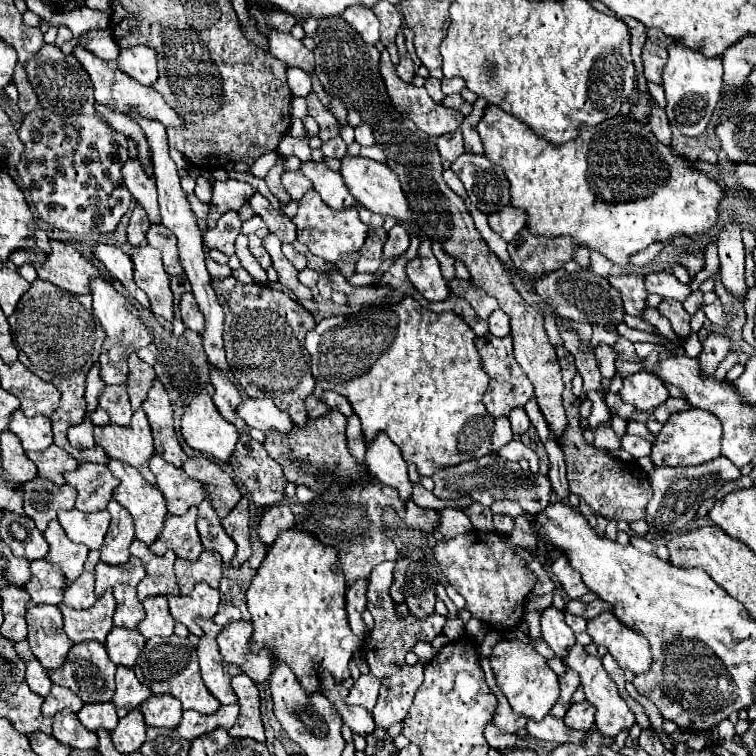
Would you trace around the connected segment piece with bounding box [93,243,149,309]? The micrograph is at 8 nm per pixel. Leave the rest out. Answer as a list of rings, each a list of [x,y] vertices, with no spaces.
[[[95,243],[93,245],[93,255],[107,267],[107,271],[119,279],[125,289],[145,307],[149,309],[149,299],[147,295],[137,287],[137,283],[133,281],[133,263],[131,259],[127,257],[127,253],[117,247],[117,245],[107,245],[107,243]]]

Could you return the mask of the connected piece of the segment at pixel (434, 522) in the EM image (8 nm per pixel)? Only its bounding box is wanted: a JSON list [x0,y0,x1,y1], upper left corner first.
[293,479,439,585]

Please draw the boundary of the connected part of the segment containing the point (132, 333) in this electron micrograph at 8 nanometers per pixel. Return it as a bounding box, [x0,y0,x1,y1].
[91,277,151,385]

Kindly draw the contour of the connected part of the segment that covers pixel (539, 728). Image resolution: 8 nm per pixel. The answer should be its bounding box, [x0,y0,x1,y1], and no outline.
[527,715,585,743]

